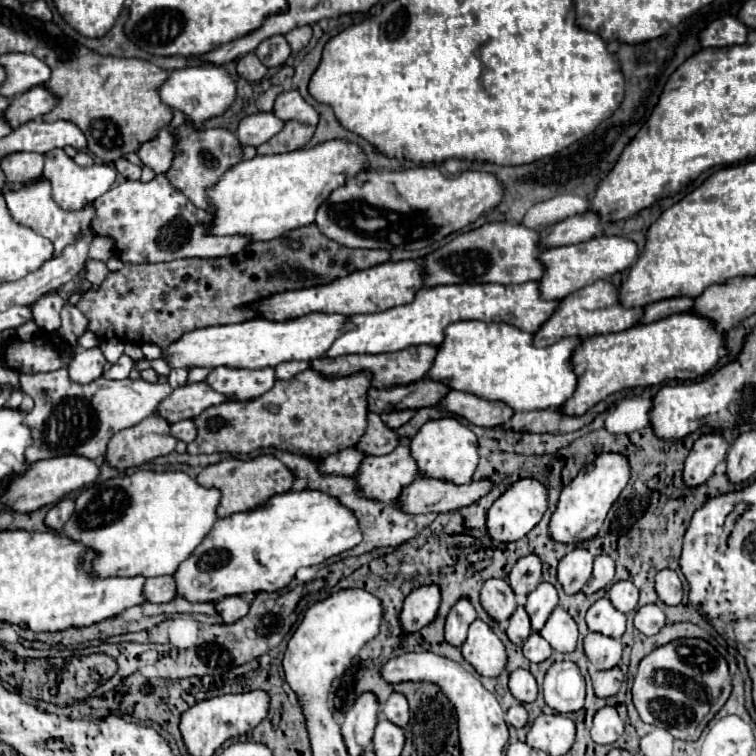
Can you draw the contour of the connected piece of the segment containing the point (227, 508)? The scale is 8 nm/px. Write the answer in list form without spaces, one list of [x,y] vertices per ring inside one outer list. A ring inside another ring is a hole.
[[[258,455],[254,459],[248,459],[248,461],[228,457],[228,459],[214,463],[214,465],[208,465],[196,477],[196,481],[200,485],[214,485],[222,491],[222,501],[218,505],[218,517],[228,517],[232,513],[240,513],[240,511],[252,511],[252,509],[264,505],[276,493],[290,491],[294,485],[294,479],[296,479],[296,475],[292,473],[292,469],[288,469],[274,455]]]

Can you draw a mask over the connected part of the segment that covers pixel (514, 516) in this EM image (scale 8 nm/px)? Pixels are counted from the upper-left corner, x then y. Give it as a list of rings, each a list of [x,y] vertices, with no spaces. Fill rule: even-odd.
[[[520,479],[500,499],[492,503],[486,515],[486,531],[494,541],[518,541],[522,539],[546,511],[546,487],[534,479]]]

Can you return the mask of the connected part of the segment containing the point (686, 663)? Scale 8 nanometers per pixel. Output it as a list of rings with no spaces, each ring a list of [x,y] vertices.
[[[678,639],[654,649],[640,661],[632,697],[644,723],[670,731],[676,739],[698,741],[708,721],[732,691],[726,659],[704,639]]]

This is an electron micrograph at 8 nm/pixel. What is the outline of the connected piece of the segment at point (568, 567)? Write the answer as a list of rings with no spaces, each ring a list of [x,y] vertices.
[[[574,549],[558,563],[558,581],[568,595],[578,593],[592,575],[594,557],[586,549]]]

